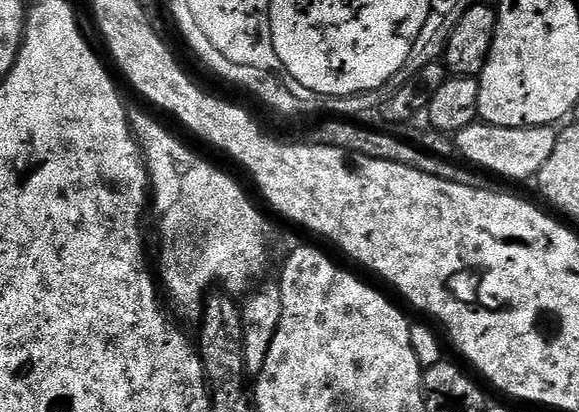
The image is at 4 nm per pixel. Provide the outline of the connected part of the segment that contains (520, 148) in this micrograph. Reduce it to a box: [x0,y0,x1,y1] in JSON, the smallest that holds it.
[453,123,559,178]

